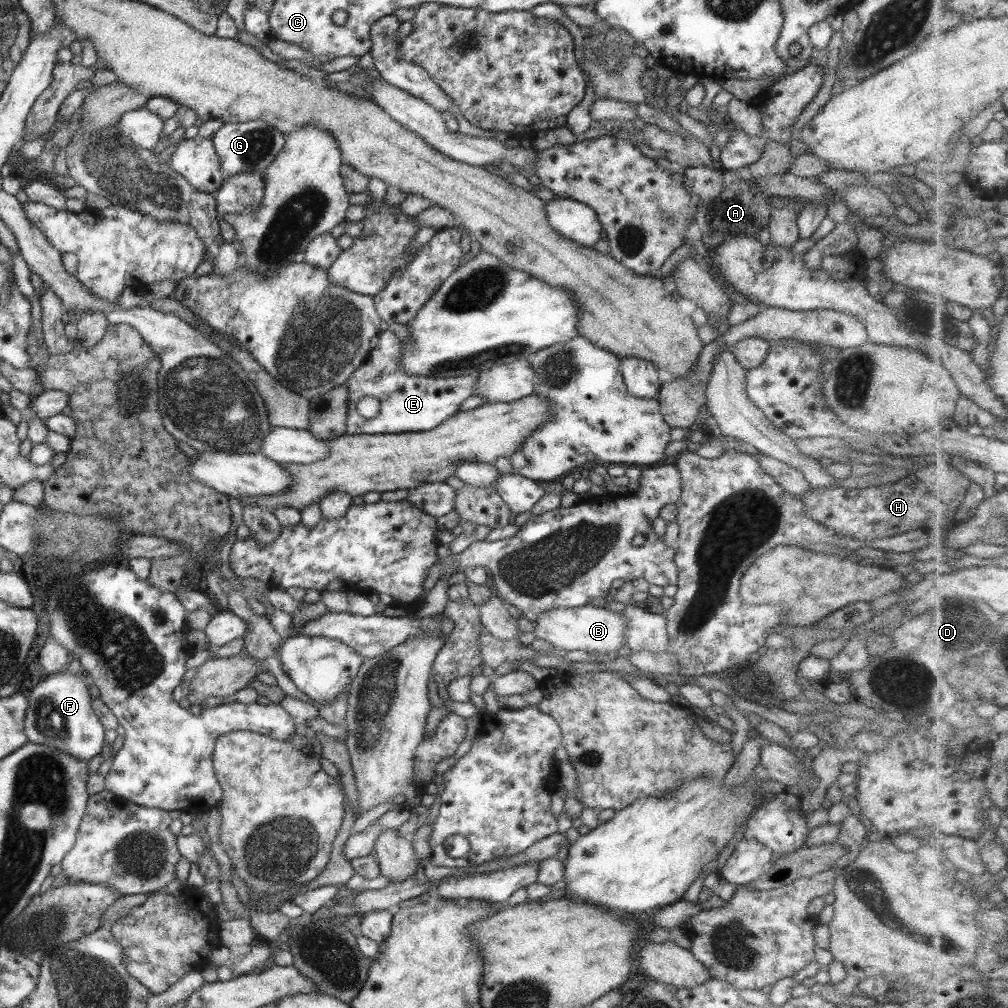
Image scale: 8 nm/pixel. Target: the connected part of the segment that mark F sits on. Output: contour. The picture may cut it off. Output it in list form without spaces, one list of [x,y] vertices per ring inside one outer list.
[[[65,670],[44,676],[29,692],[27,700],[30,706],[26,710],[24,728],[28,742],[61,750],[75,760],[88,761],[101,752],[104,728],[92,710],[85,675]]]

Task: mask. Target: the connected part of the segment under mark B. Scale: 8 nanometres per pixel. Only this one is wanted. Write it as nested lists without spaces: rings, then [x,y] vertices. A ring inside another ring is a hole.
[[[585,605],[576,608],[553,608],[541,612],[533,621],[533,634],[539,640],[545,640],[557,650],[584,650],[590,654],[615,652],[616,648],[625,645],[625,619],[620,613]]]

